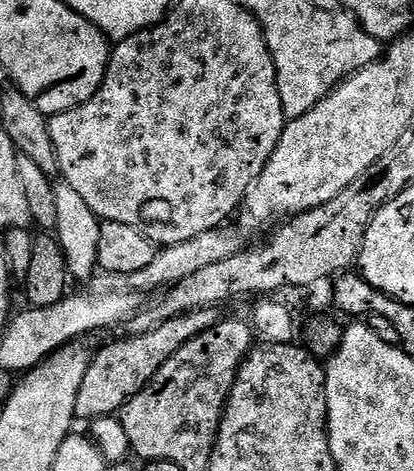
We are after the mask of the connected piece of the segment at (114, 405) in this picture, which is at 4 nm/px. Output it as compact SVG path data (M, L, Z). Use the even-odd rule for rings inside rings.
M212 307L209 309L195 309L190 313L184 313L173 319L167 319L159 327L147 331L141 335L130 337L122 336L122 341L113 341L110 345L102 347L98 353L92 354L87 375L83 377L83 384L79 389L79 399L75 401L75 411L77 412L77 421L96 422L98 417L112 417L120 414L124 410L125 404L191 339L195 339L203 331L215 327L218 321L222 320L223 313L220 308Z

